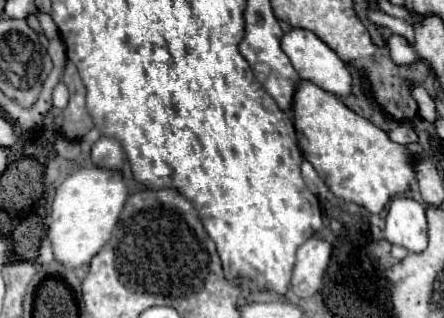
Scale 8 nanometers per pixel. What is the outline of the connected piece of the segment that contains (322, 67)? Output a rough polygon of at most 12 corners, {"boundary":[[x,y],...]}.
{"boundary":[[294,28],[282,50],[302,80],[340,98],[346,64],[316,34]]}

